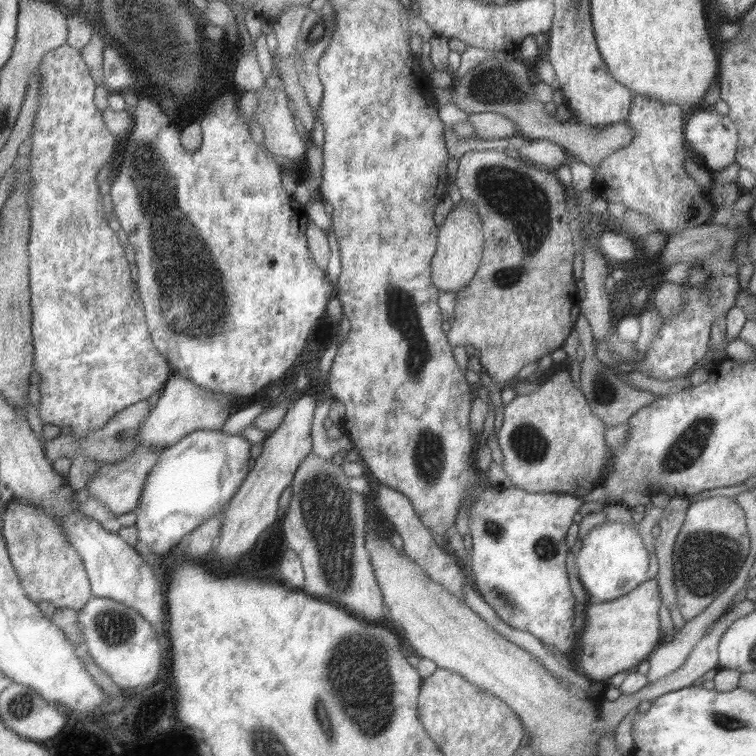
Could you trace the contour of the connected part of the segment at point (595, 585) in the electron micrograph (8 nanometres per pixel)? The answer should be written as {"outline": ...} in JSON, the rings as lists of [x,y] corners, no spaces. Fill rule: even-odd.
{"outline":[[[606,521],[594,526],[582,542],[578,552],[578,573],[587,588],[590,603],[603,603],[624,596],[648,579],[648,550],[634,526],[621,521]]]}

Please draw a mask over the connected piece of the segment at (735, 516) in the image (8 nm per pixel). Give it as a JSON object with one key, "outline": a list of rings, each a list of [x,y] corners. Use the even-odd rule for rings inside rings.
{"outline":[[[706,497],[690,503],[673,548],[677,606],[686,622],[699,616],[736,578],[751,550],[744,509],[733,497]]]}

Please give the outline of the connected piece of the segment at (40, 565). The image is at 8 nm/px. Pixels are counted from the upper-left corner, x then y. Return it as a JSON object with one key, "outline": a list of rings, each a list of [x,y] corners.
{"outline":[[[15,496],[10,504],[7,504],[3,531],[17,576],[24,590],[36,602],[53,603],[56,609],[70,607],[80,612],[88,606],[94,598],[90,574],[80,550],[68,538],[62,518]]]}

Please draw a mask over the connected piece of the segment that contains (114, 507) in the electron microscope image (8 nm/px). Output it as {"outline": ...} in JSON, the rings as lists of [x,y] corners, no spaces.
{"outline":[[[142,446],[122,462],[116,464],[102,462],[99,474],[95,476],[96,480],[92,481],[88,491],[94,498],[104,502],[112,512],[119,516],[124,513],[138,511],[140,505],[143,504],[144,489],[148,484],[148,478],[151,477],[152,470],[159,464],[160,457],[164,456],[164,451],[166,451],[166,448]]]}

